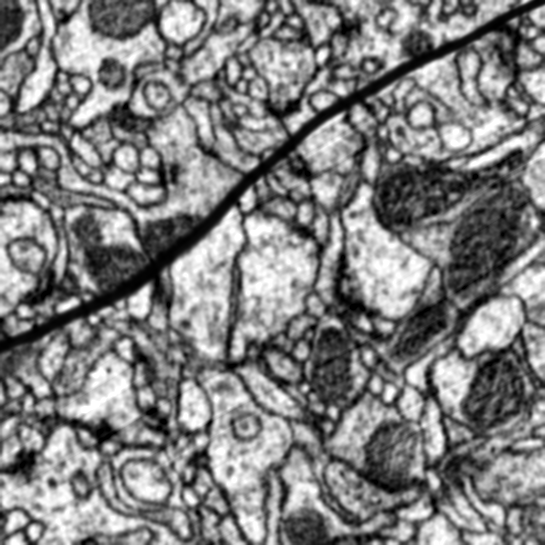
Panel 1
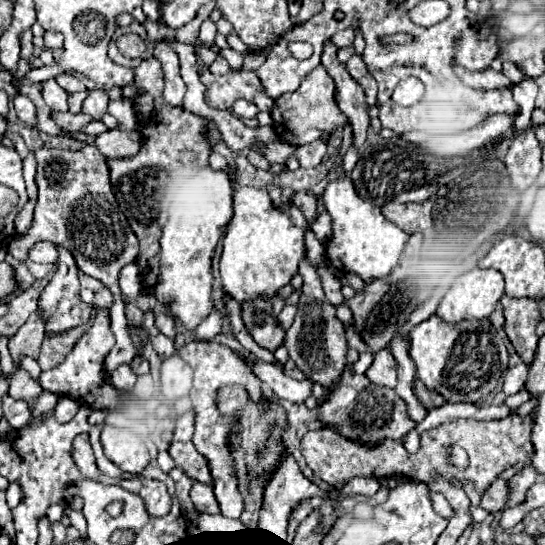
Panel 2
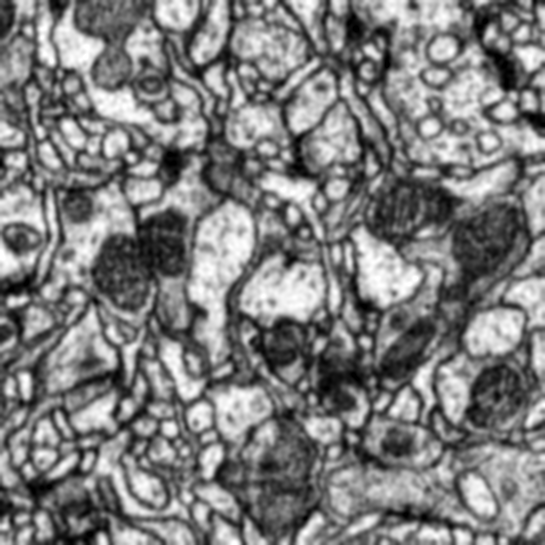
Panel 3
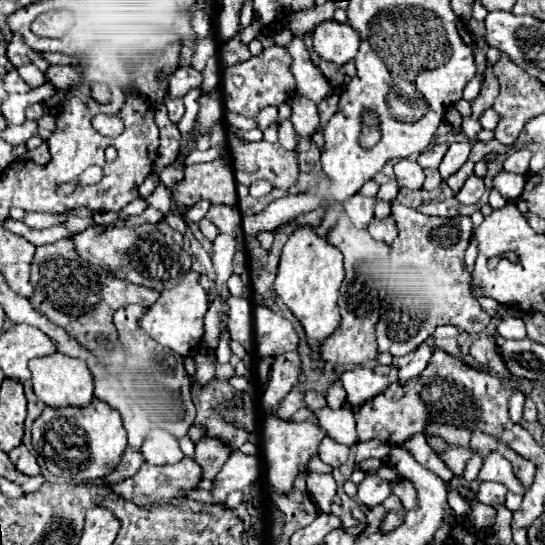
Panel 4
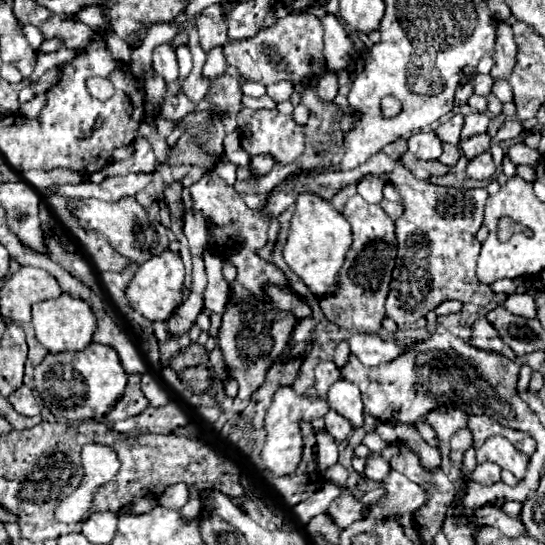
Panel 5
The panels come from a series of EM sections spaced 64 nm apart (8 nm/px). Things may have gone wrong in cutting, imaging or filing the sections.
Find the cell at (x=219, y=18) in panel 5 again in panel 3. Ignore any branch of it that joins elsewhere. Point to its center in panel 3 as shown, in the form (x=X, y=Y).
(x=336, y=32)

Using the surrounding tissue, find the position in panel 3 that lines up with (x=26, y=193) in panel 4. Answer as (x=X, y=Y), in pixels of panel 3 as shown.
(x=522, y=144)

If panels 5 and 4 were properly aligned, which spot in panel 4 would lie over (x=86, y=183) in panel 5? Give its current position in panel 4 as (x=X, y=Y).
(x=105, y=220)

